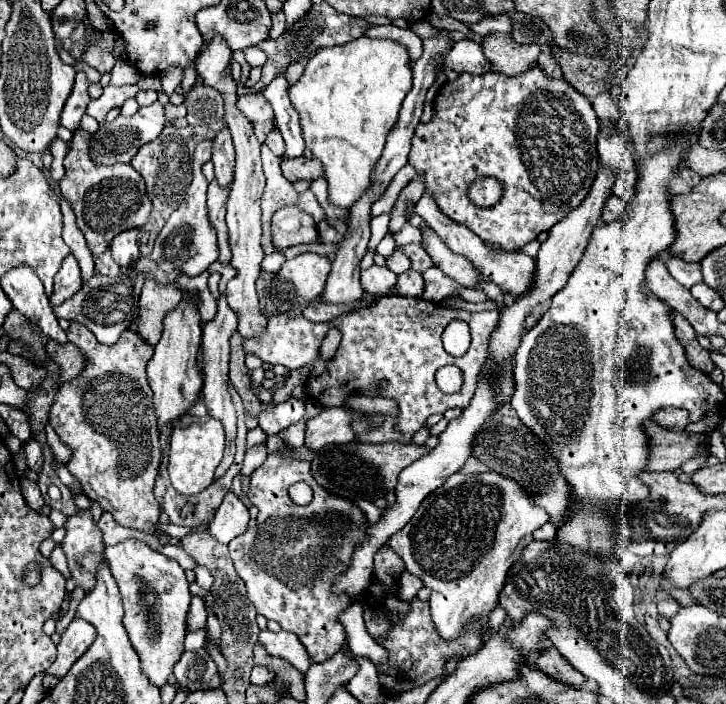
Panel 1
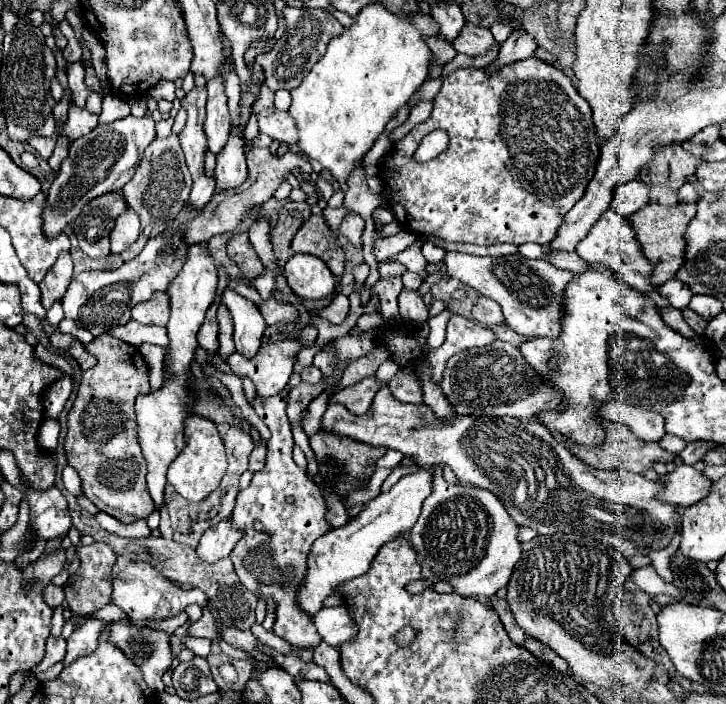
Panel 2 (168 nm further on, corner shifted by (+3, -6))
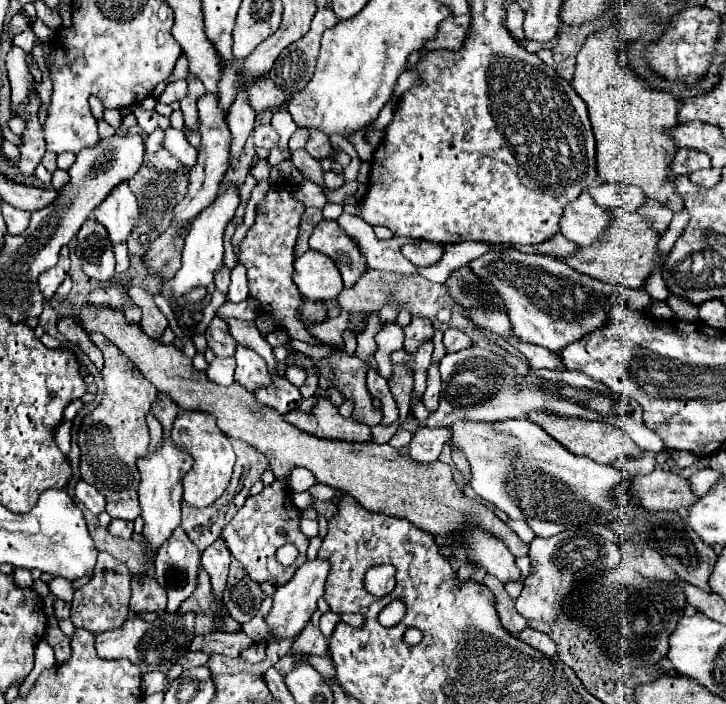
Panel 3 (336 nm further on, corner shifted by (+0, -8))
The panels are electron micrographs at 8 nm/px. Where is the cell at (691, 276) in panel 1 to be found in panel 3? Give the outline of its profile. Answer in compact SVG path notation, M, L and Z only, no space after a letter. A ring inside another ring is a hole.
M669 295L667 305L673 309L677 319L681 319L681 321L695 321L695 319L699 319L697 317L697 309L691 307L691 303L683 303L683 299L671 299L671 295Z

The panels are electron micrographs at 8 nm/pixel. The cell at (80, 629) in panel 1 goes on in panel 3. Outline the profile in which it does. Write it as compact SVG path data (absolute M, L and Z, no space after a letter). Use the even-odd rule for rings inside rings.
M163 611L159 613L159 619L155 621L143 621L135 617L135 619L127 619L127 623L123 623L123 627L115 631L109 631L109 633L105 631L103 635L97 635L95 647L99 657L103 659L129 659L131 663L137 663L143 673L149 673L149 671L167 673L175 665L175 661L185 651L189 651L189 645L195 637L193 625L195 625L193 611L187 611L187 613Z

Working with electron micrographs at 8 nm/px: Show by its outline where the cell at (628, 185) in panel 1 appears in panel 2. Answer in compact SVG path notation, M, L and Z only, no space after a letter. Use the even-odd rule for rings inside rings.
M634 179L630 183L620 185L614 191L614 201L612 201L612 209L618 211L622 217L630 217L636 211L640 211L642 207L648 205L648 185Z

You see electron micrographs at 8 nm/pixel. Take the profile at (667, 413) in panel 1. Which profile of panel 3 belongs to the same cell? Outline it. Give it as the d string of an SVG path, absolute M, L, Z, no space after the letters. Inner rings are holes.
M469 347L457 353L447 353L439 369L443 379L439 409L431 413L425 423L419 423L413 415L407 415L403 423L395 421L391 425L371 427L373 443L389 443L389 439L399 429L415 433L421 425L433 429L433 427L449 427L455 421L513 419L513 417L525 417L527 411L539 411L539 407L547 407L547 411L559 411L559 415L579 415L583 419L595 419L601 423L617 425L627 435L631 435L631 439L645 451L661 453L665 449L659 435L643 423L639 403L611 391L607 385L593 381L585 373L549 371L549 369L525 371L523 365L511 367L503 357L481 347ZM513 387L521 387L521 389L513 389Z

